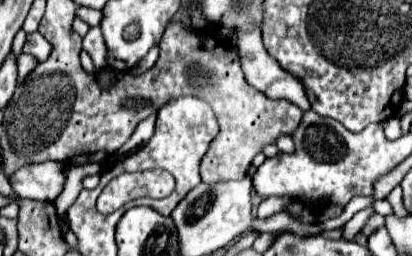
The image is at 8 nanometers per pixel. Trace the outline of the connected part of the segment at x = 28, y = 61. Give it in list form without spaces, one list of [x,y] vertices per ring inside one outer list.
[[[21,53],[17,59],[17,85],[23,85],[27,75],[39,65],[39,59],[29,55],[29,53]]]

